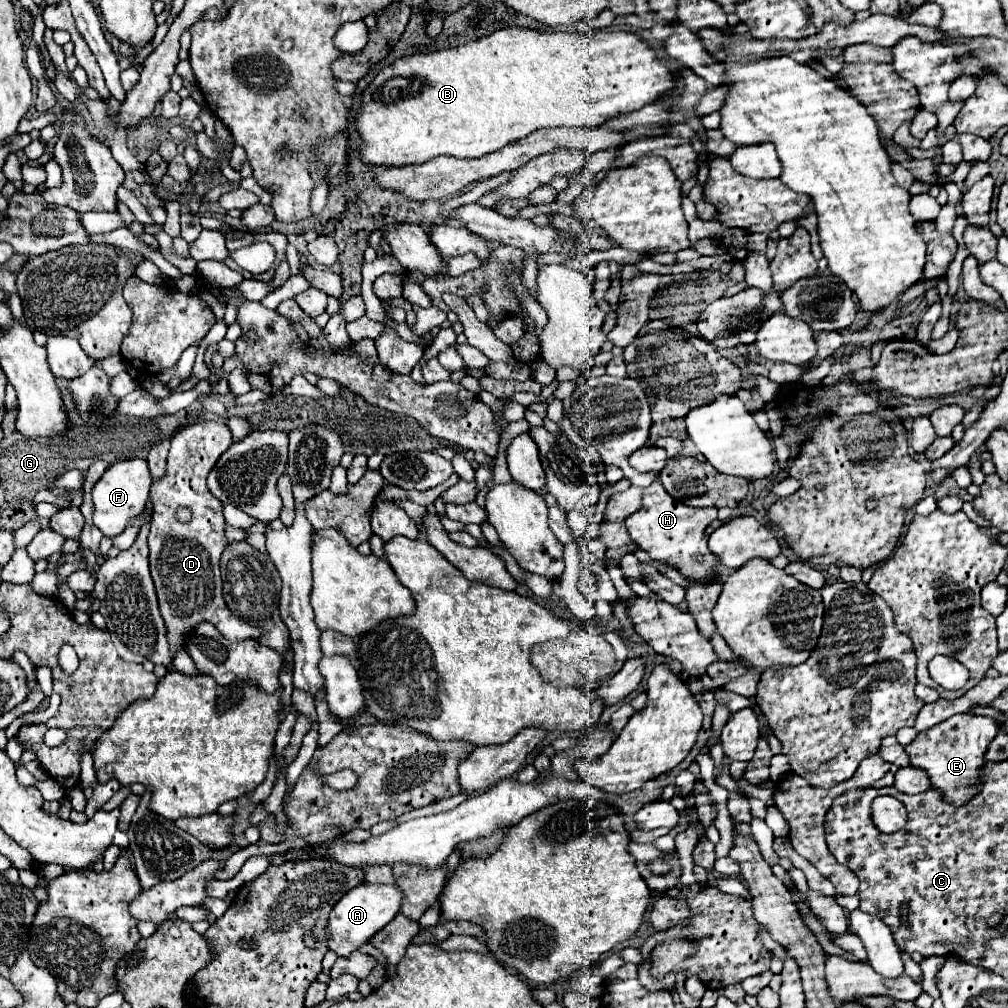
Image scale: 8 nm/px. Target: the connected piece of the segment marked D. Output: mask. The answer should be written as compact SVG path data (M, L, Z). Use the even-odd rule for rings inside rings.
M198 421L178 427L172 433L172 447L166 461L164 477L152 481L150 501L154 507L152 527L148 535L150 545L150 571L158 593L160 613L166 623L170 649L182 649L180 637L198 625L200 621L212 621L220 633L230 641L258 639L260 629L240 621L230 613L222 597L220 579L220 555L224 551L224 517L222 503L212 495L206 485L206 477L218 457L232 445L230 429L218 421ZM178 509L190 509L192 519L188 523L178 521Z

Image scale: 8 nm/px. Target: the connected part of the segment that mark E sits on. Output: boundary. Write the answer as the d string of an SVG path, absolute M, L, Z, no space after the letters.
M958 713L934 725L932 729L918 733L918 737L904 749L914 767L928 771L934 789L942 791L942 795L954 805L964 805L964 801L968 801L978 791L978 771L986 763L984 753L996 735L996 729L998 723L990 717Z

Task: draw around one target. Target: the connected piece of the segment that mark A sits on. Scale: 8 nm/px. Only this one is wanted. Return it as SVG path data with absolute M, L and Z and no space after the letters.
M360 883L354 889L350 889L330 911L328 917L328 927L330 927L330 937L328 937L328 947L336 951L336 955L344 957L354 953L362 943L368 943L368 939L380 931L384 925L388 925L400 911L402 907L404 893L396 885L374 885L374 883Z

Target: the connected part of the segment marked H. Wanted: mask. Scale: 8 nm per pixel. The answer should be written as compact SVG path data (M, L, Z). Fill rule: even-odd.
M652 481L648 487L644 487L642 493L642 507L628 515L624 519L624 525L630 533L630 537L638 543L640 549L648 551L652 559L660 561L666 567L678 569L686 581L704 581L704 577L716 577L716 557L712 557L708 545L706 545L706 537L704 537L704 529L716 519L718 509L716 507L704 507L704 509L694 509L688 507L686 503L674 499L668 495L668 491L660 485L660 481Z

